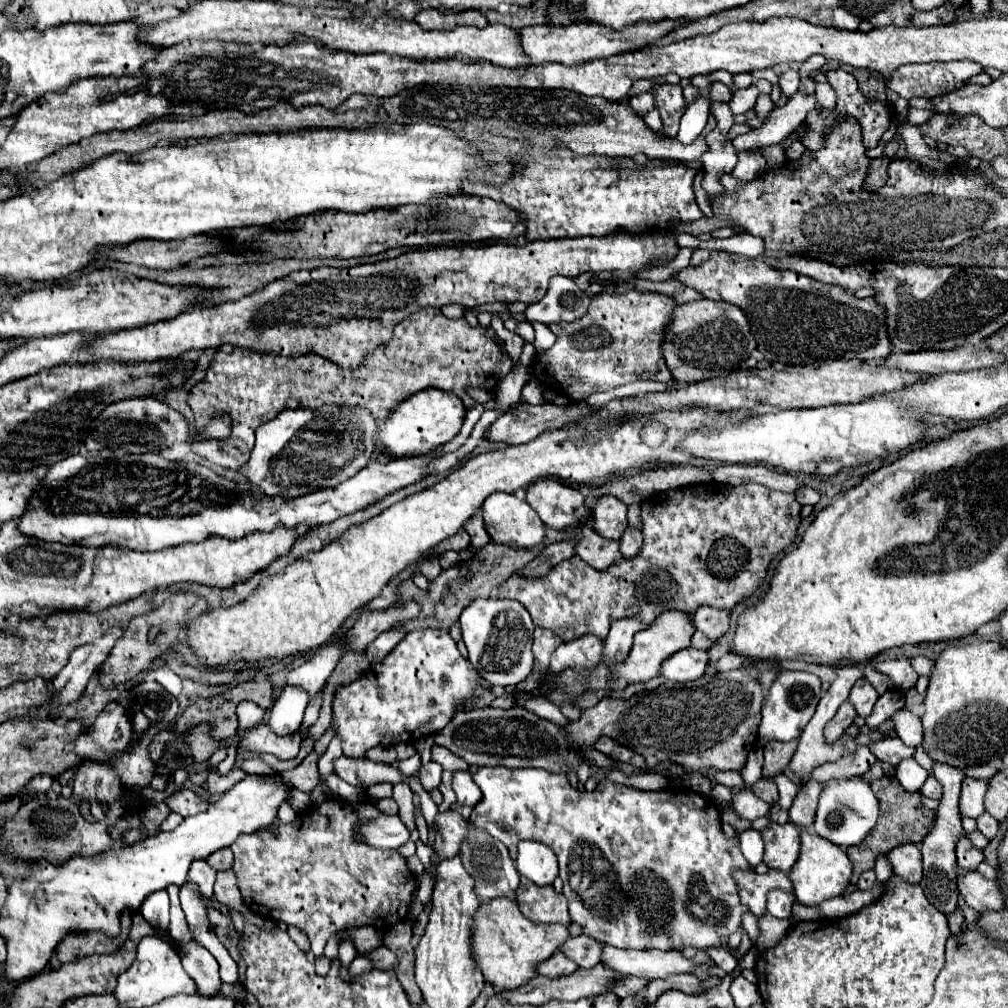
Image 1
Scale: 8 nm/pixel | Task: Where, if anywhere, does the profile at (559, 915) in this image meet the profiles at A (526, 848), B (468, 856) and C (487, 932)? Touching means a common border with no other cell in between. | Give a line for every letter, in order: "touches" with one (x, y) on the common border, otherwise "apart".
A: touches (534, 882)
B: touches (516, 888)
C: touches (535, 921)

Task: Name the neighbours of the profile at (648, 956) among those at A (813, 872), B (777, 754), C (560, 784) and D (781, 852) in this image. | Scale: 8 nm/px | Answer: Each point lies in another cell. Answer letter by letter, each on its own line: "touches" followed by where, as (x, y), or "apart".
A: apart
B: apart
C: touches (638, 949)
D: apart

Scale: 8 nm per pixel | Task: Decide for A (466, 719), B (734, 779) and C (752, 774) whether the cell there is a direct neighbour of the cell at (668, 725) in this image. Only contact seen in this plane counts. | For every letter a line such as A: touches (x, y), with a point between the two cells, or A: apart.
A: touches (566, 736)
B: touches (722, 770)
C: touches (746, 758)

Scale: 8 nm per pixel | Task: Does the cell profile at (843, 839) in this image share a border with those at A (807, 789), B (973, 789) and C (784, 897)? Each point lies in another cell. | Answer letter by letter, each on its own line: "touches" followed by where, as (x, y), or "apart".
A: touches (817, 806)
B: apart
C: apart

